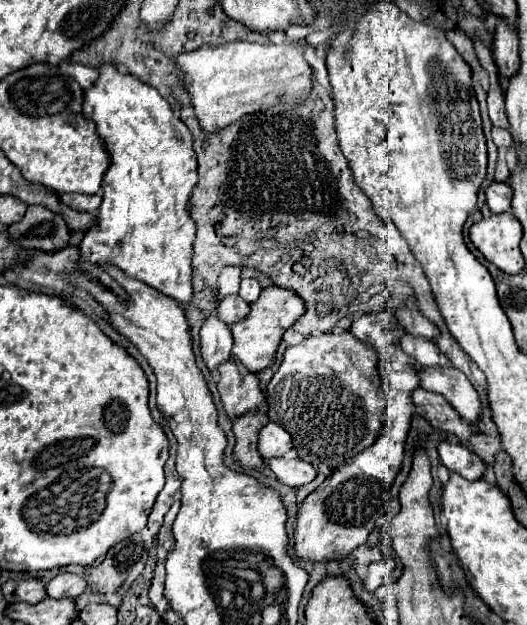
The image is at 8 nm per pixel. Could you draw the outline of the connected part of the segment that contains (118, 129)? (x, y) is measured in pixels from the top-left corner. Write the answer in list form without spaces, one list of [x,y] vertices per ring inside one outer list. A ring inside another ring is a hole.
[[[104,64],[98,72],[100,72],[100,78],[98,78],[96,86],[92,86],[88,92],[84,92],[84,110],[82,110],[82,114],[96,124],[98,136],[100,136],[100,140],[104,142],[106,152],[110,154],[110,168],[106,170],[106,176],[104,176],[104,180],[102,180],[102,198],[104,198],[104,200],[102,200],[100,214],[98,214],[98,228],[92,228],[90,232],[86,232],[84,240],[82,240],[80,246],[78,246],[80,252],[82,252],[84,266],[86,266],[88,270],[94,268],[94,276],[96,276],[104,286],[106,286],[106,280],[108,280],[108,282],[110,282],[110,290],[118,292],[120,296],[124,296],[124,290],[122,290],[122,288],[116,284],[116,280],[104,270],[106,264],[112,264],[112,266],[120,268],[122,272],[126,272],[128,276],[138,278],[138,280],[146,282],[148,286],[152,286],[152,288],[156,288],[156,290],[160,290],[160,292],[166,292],[166,296],[178,300],[178,304],[184,306],[184,304],[188,304],[188,302],[192,300],[192,244],[194,244],[194,234],[196,234],[196,222],[194,222],[194,218],[188,214],[188,200],[190,200],[192,190],[194,190],[196,184],[198,184],[198,162],[196,162],[196,152],[194,152],[194,148],[192,148],[192,134],[190,134],[190,130],[186,128],[186,124],[172,112],[170,104],[158,94],[156,88],[152,88],[152,86],[140,82],[138,78],[134,78],[134,76],[130,76],[130,74],[118,72],[118,70],[116,70],[114,66],[110,66],[110,64]]]

